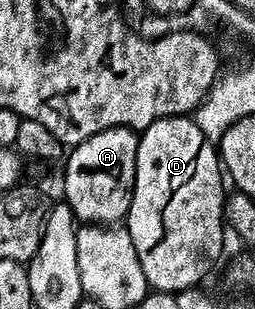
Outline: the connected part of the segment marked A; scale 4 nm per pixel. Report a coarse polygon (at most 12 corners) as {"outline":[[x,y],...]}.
{"outline":[[107,128],[66,154],[76,222],[119,225],[139,136]]}

